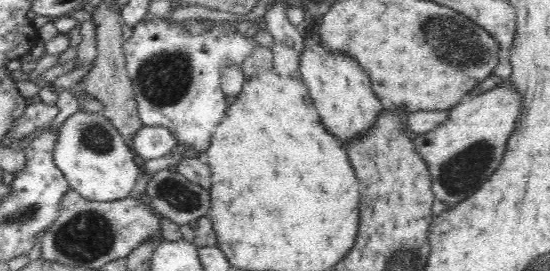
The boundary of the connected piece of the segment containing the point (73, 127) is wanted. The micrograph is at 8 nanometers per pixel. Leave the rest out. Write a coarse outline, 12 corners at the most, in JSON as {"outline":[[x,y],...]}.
{"outline":[[78,110],[55,166],[94,201],[129,197],[139,166],[115,125]]}

